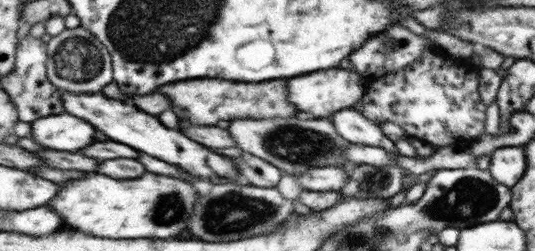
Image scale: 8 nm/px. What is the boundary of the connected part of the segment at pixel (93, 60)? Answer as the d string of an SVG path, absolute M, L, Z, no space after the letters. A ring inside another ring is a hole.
M84 26L67 29L53 37L49 44L49 79L62 91L76 94L103 93L116 81L113 55L108 46Z

